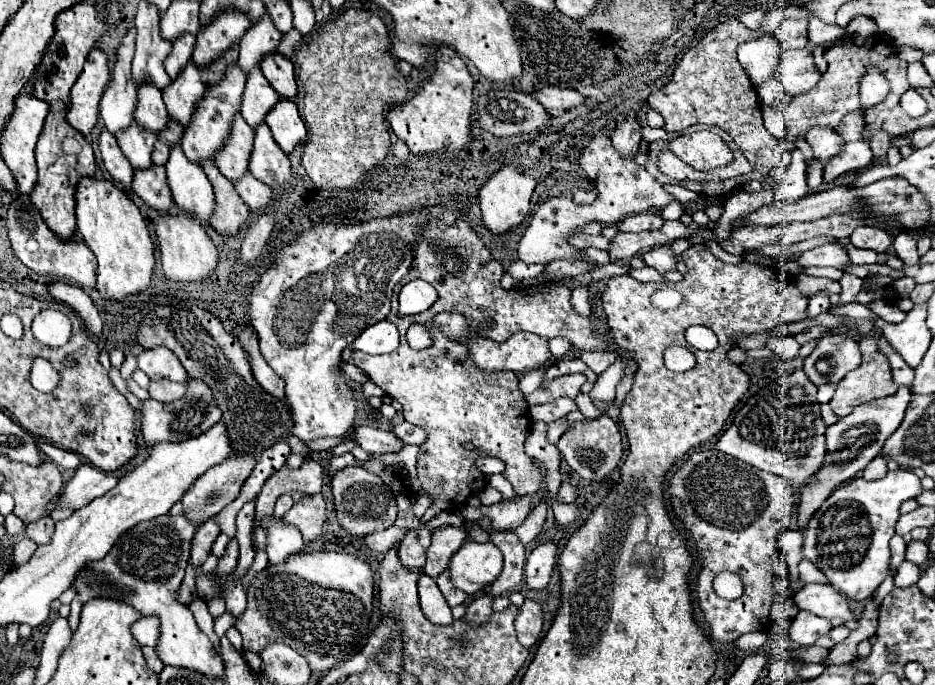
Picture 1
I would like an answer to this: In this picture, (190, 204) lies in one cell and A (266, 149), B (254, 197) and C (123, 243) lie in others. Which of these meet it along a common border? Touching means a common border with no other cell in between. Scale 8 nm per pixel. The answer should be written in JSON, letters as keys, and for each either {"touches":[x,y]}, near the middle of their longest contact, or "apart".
{"A":"apart","B":"apart","C":"apart"}

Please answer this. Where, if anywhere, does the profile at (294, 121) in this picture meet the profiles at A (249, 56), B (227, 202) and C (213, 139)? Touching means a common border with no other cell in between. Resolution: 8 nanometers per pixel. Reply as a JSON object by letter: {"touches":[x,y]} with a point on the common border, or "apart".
{"A":"apart","B":"apart","C":"apart"}

